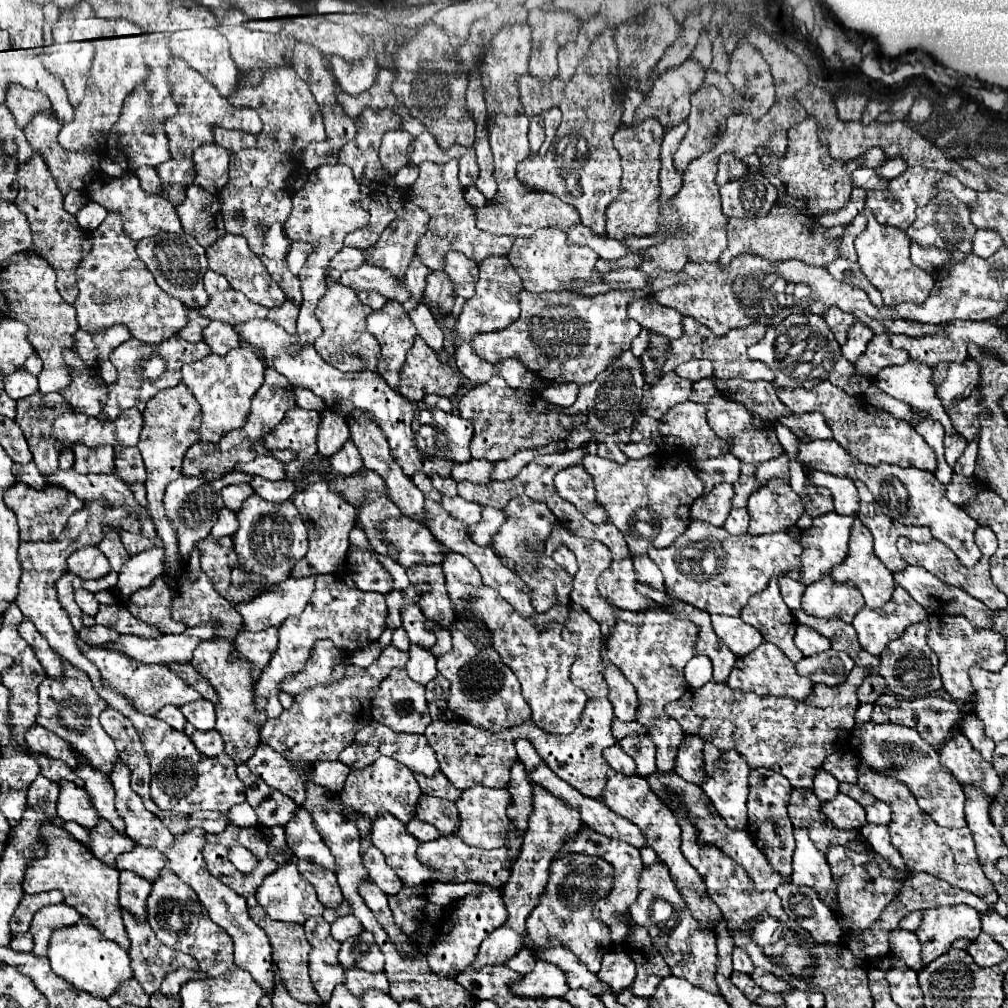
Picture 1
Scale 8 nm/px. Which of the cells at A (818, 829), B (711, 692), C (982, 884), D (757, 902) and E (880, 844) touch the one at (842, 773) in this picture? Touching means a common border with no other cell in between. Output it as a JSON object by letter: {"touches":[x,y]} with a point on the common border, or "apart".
{"A":"apart","B":{"touches":[830,754]},"C":{"touches":[857,772]},"D":"apart","E":"apart"}

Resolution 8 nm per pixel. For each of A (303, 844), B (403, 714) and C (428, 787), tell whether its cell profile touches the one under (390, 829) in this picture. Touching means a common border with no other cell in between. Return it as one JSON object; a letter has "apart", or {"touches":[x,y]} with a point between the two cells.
{"A":"apart","B":"apart","C":"apart"}

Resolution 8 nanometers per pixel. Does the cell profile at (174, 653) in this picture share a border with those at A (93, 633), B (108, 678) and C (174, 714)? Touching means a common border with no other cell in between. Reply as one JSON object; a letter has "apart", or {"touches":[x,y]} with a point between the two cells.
{"A":{"touches":[112,641]},"B":{"touches":[133,658]},"C":"apart"}

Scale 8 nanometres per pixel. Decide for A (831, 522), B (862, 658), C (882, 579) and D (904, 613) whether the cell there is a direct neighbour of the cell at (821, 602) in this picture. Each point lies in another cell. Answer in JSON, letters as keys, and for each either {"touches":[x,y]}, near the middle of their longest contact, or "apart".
{"A":{"touches":[817,580]},"B":{"touches":[826,617]},"C":{"touches":[854,582]},"D":{"touches":[856,613]}}

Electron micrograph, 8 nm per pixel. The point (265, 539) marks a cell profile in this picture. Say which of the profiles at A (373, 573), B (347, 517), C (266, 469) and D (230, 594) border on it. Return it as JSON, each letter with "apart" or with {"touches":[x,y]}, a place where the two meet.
{"A":"apart","B":{"touches":[307,535]},"C":"apart","D":{"touches":[237,566]}}

